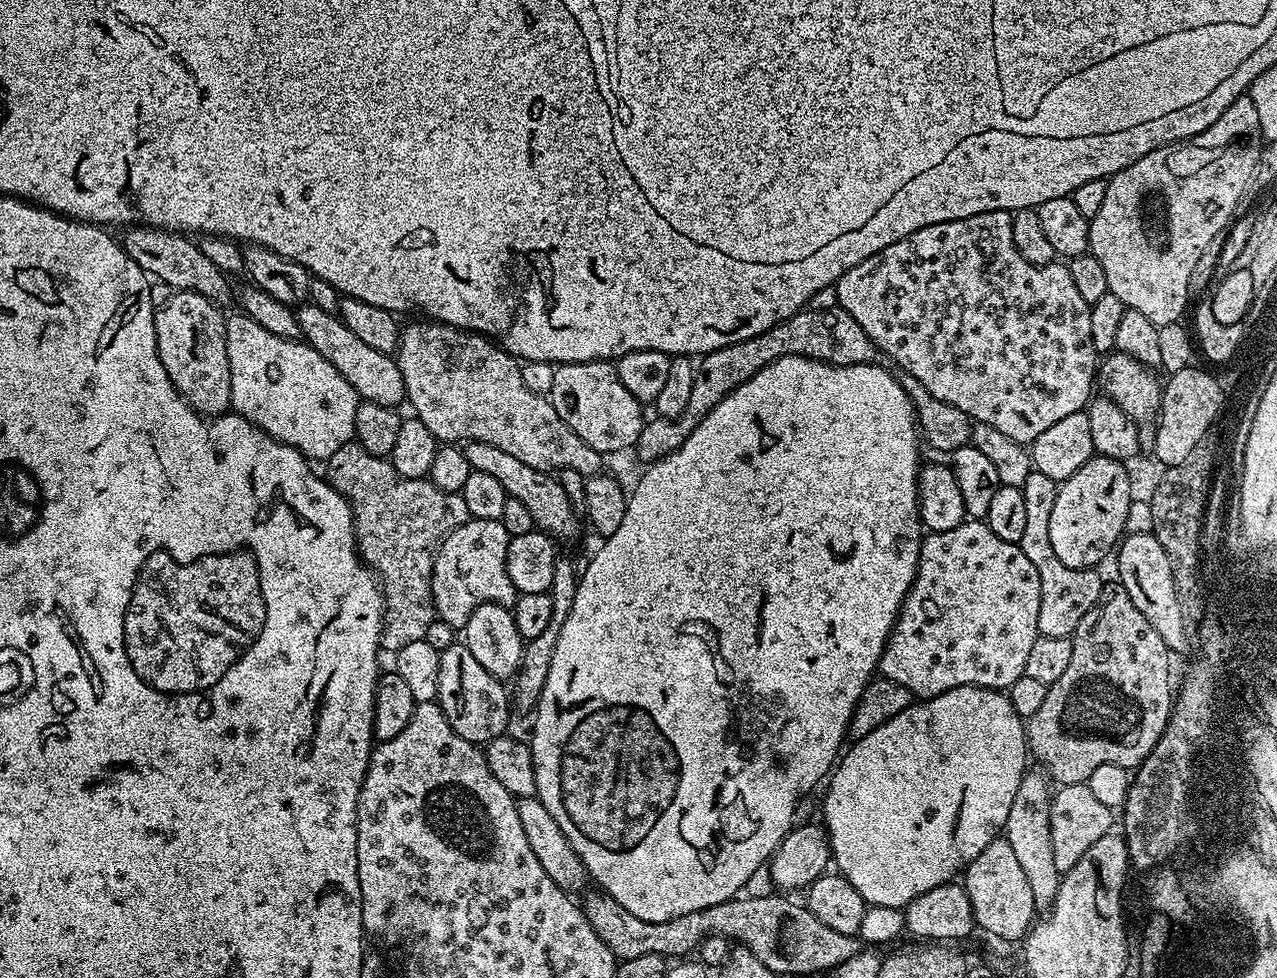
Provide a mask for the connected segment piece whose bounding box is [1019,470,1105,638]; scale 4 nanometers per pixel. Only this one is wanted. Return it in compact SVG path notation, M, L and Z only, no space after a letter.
M1033 471L1020 488L1022 498L1026 498L1026 527L1019 545L1022 554L1034 562L1034 570L1038 570L1038 578L1042 582L1042 602L1038 606L1038 630L1040 635L1050 638L1071 637L1076 631L1078 622L1086 618L1086 614L1100 603L1100 591L1105 581L1100 580L1099 571L1090 568L1071 568L1054 554L1054 546L1050 546L1050 510L1054 510L1054 498L1058 482L1054 478L1046 478L1046 474Z

